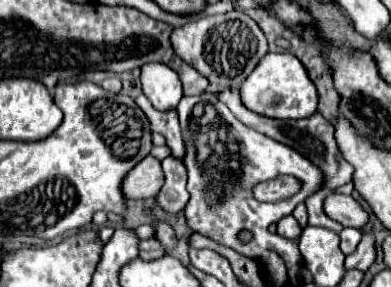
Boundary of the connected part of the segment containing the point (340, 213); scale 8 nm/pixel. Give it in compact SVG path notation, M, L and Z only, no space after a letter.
M329 194L323 200L323 210L331 220L335 220L343 226L351 226L351 228L361 228L369 220L367 212L357 204L357 200L353 196Z

